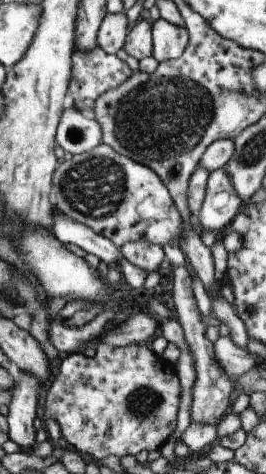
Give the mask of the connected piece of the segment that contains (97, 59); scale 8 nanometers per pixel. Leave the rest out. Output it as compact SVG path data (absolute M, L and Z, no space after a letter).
M75 45L69 102L80 112L93 110L96 99L125 83L133 73L116 54L106 54L98 45L90 52L82 52Z

